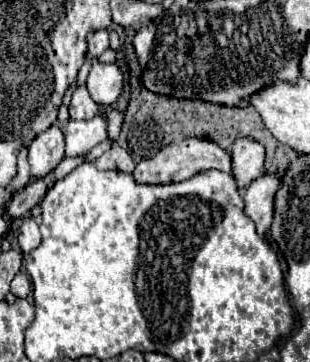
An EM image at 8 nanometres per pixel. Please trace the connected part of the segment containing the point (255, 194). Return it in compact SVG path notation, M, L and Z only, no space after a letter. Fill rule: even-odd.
M276 170L272 174L262 174L242 192L246 202L246 214L254 220L260 236L264 236L272 224L274 196L276 190L282 186L282 176L284 176L282 170Z

